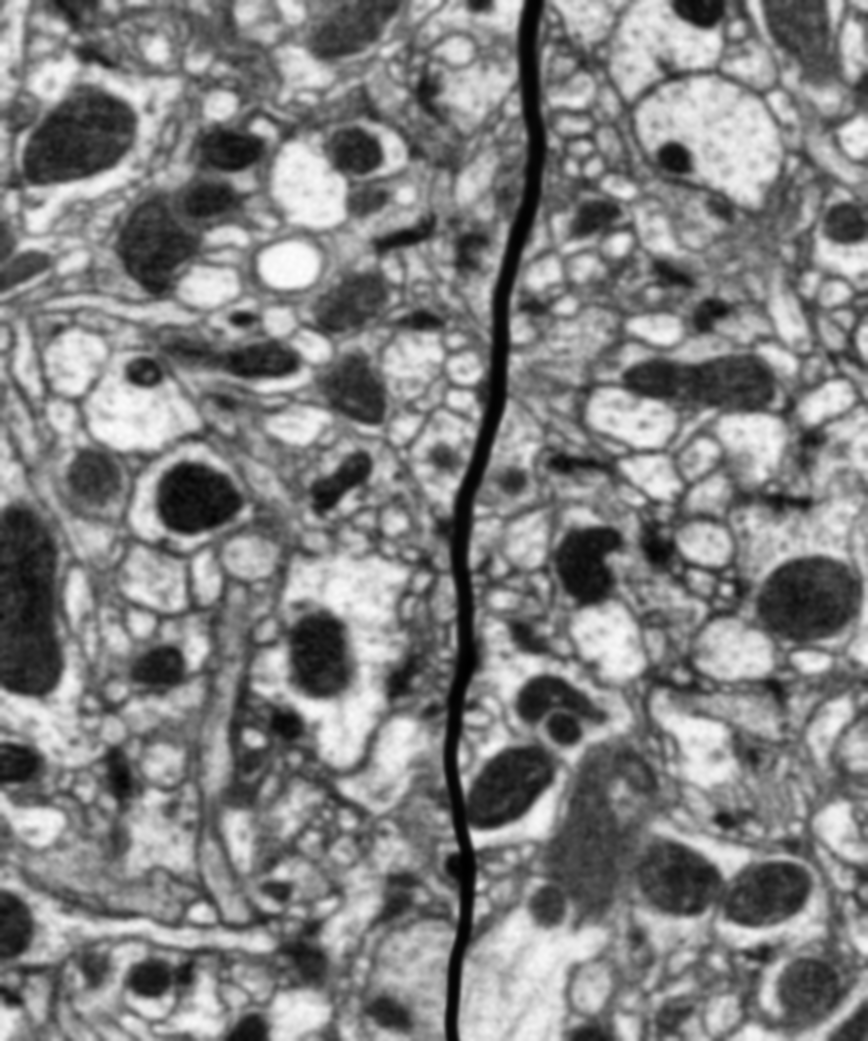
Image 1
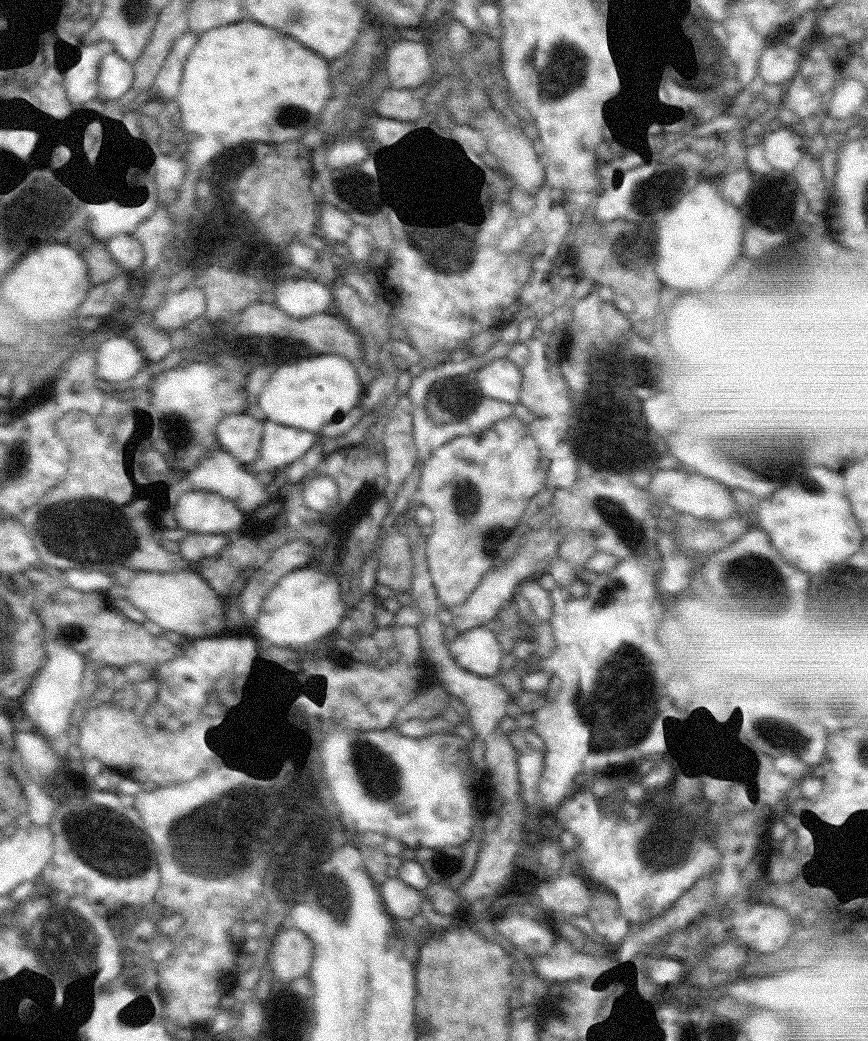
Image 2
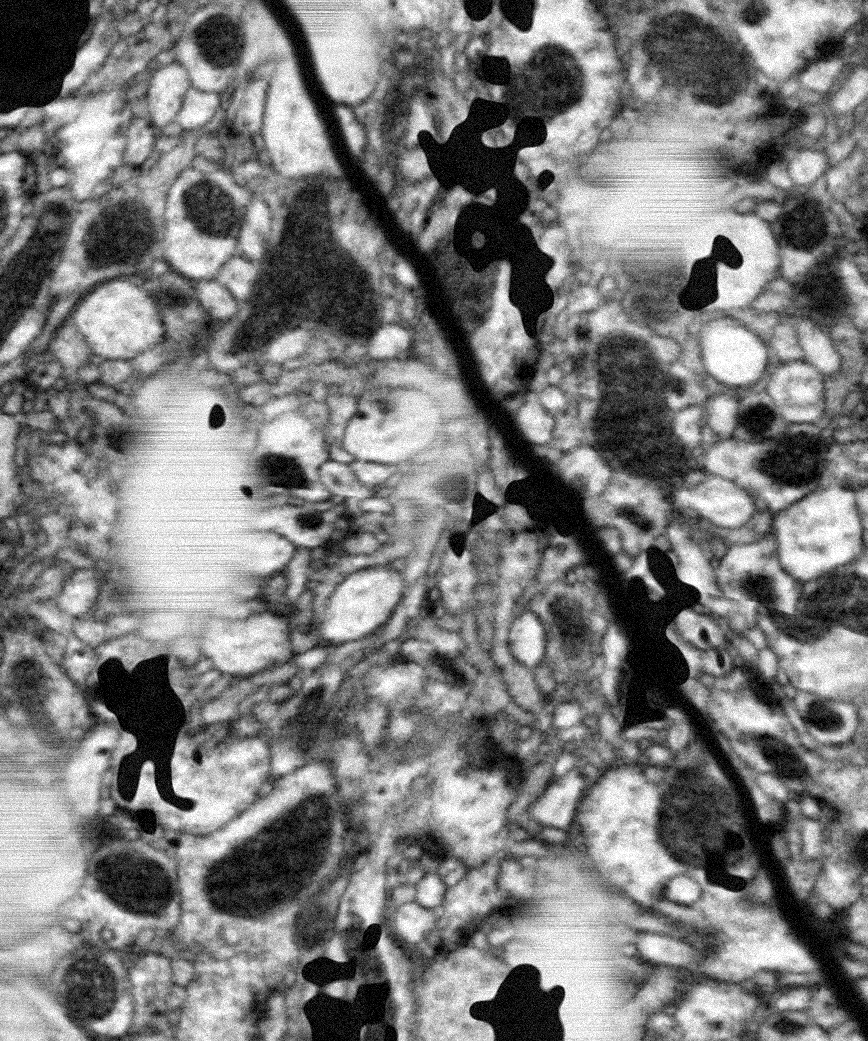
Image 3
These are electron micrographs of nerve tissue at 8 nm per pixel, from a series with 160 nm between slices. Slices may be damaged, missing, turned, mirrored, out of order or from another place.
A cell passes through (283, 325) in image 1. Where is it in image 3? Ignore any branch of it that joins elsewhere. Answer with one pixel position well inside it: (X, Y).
(722, 411)

